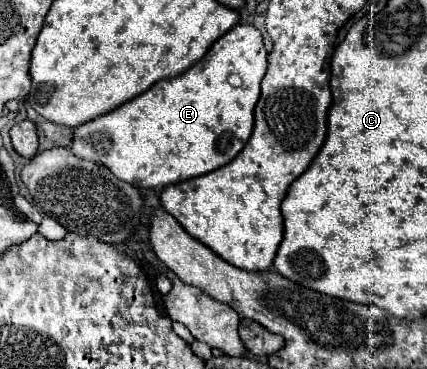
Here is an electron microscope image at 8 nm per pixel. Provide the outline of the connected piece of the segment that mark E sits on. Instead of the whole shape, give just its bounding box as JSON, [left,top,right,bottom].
[69,24,267,188]

